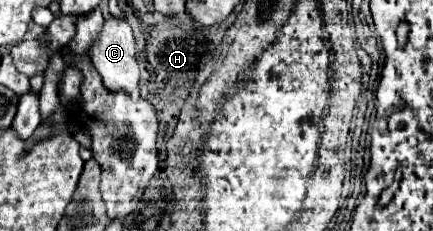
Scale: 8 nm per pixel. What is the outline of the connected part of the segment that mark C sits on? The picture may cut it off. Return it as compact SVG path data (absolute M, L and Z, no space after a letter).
M111 17L103 23L103 29L99 37L93 41L91 49L87 51L91 63L95 65L97 73L103 77L103 83L107 85L109 91L127 91L135 93L139 85L139 67L137 67L137 57L135 57L135 41L133 41L133 31L125 17Z

